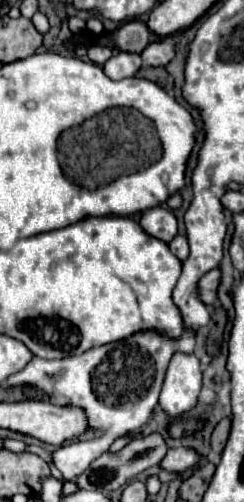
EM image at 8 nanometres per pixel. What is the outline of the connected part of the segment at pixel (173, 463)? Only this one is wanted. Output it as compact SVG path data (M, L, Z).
M180 447L180 449L168 449L166 457L160 461L160 467L164 471L184 471L186 467L192 467L198 463L198 453L192 451L192 449L186 449L186 447Z

